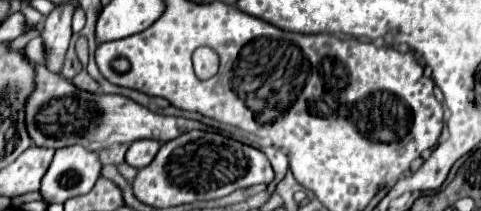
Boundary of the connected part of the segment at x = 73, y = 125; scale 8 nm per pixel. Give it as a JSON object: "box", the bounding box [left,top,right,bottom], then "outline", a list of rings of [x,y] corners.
{"box":[24,62,208,152],"outline":[[[32,62],[32,66],[36,66],[36,90],[28,96],[24,118],[28,126],[28,136],[36,146],[64,148],[80,144],[86,150],[98,152],[112,144],[132,144],[144,138],[170,142],[188,130],[208,128],[196,120],[154,114],[152,110],[118,94],[88,94],[84,90],[78,90],[62,76],[48,72],[44,64]]]}

